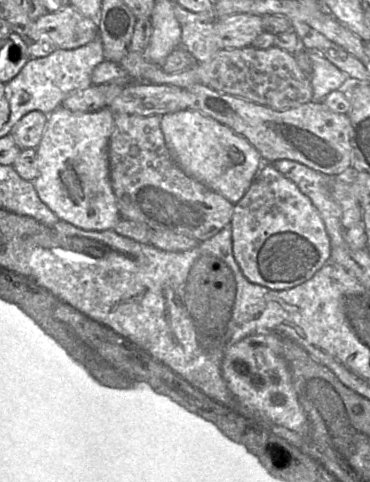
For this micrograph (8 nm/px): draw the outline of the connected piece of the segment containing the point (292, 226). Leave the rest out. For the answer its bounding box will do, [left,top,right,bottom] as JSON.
[230,163,331,290]

